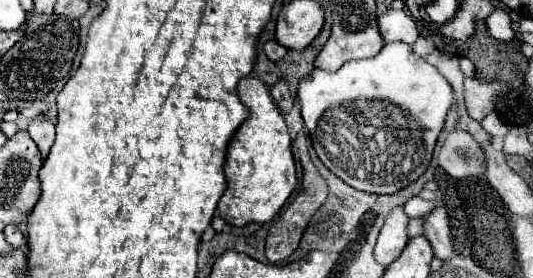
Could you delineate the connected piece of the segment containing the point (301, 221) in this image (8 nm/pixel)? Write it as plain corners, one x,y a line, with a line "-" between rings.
298,132
298,136
294,138
294,146
296,146
296,150
300,154
300,164
302,164
302,170
304,170
302,190
298,192
298,196
294,198
294,202
276,218
276,222
272,224
272,228
268,232
268,238
266,238
266,258
270,262
282,262
282,260
286,260
298,248
298,242
300,242
300,238
304,234
304,228
306,228
308,220
324,204
324,200
328,196
328,186
324,182
324,178
318,174
318,170
312,164
310,156
308,156
308,146
306,146
306,134
304,132

